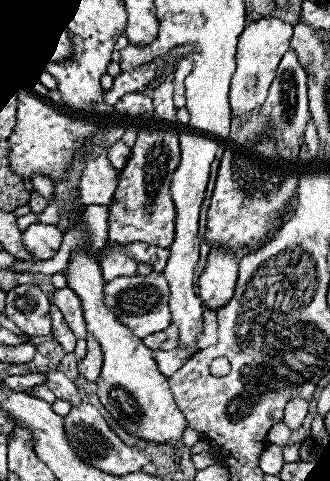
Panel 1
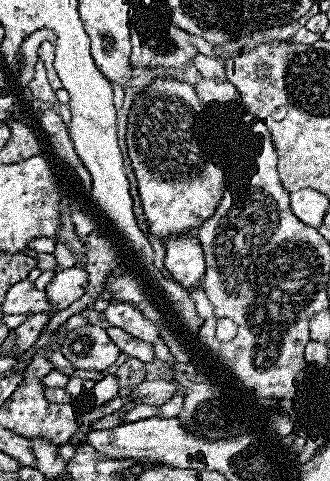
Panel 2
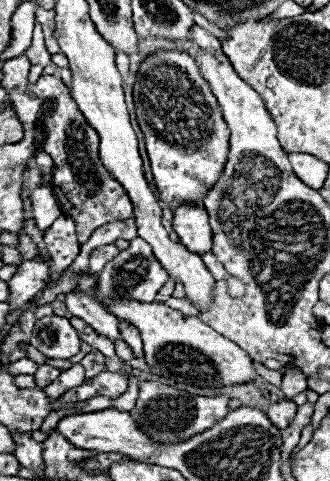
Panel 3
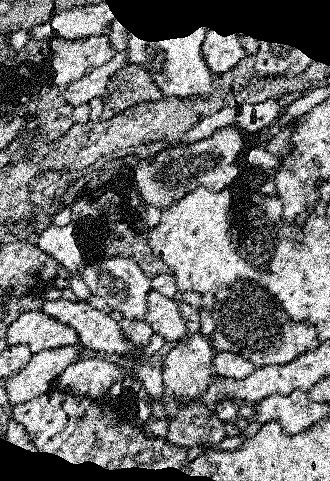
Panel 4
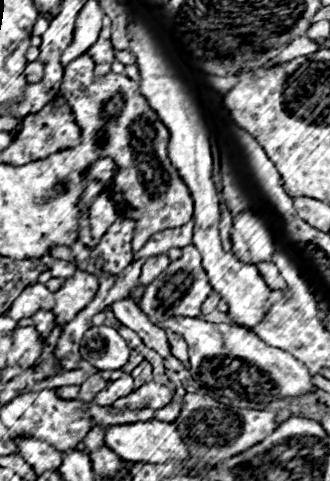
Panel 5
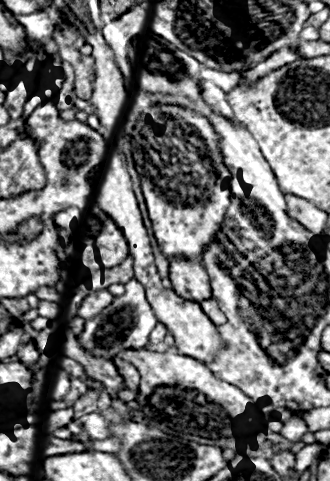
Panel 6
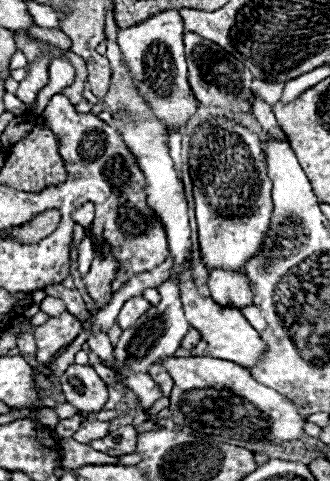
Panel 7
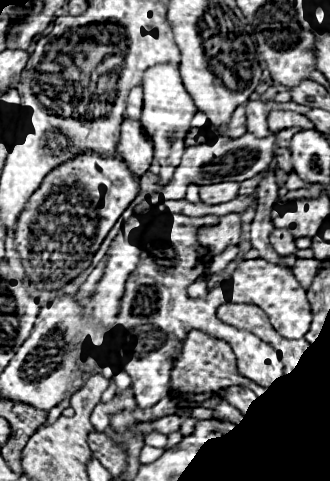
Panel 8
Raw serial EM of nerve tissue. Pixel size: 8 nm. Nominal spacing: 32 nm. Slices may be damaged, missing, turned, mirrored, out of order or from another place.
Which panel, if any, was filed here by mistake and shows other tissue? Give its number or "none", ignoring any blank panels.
4

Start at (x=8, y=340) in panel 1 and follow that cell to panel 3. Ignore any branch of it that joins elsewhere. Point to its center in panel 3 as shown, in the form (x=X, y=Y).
(x=44, y=376)

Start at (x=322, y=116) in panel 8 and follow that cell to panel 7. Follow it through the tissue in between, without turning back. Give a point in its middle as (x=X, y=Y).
(x=91, y=429)

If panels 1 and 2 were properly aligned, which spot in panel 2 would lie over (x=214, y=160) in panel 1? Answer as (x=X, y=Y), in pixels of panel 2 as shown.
(x=121, y=162)

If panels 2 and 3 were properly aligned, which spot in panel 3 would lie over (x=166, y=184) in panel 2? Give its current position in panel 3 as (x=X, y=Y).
(x=170, y=147)

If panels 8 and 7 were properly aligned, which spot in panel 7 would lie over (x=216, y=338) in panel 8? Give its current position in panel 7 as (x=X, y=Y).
(x=45, y=189)

